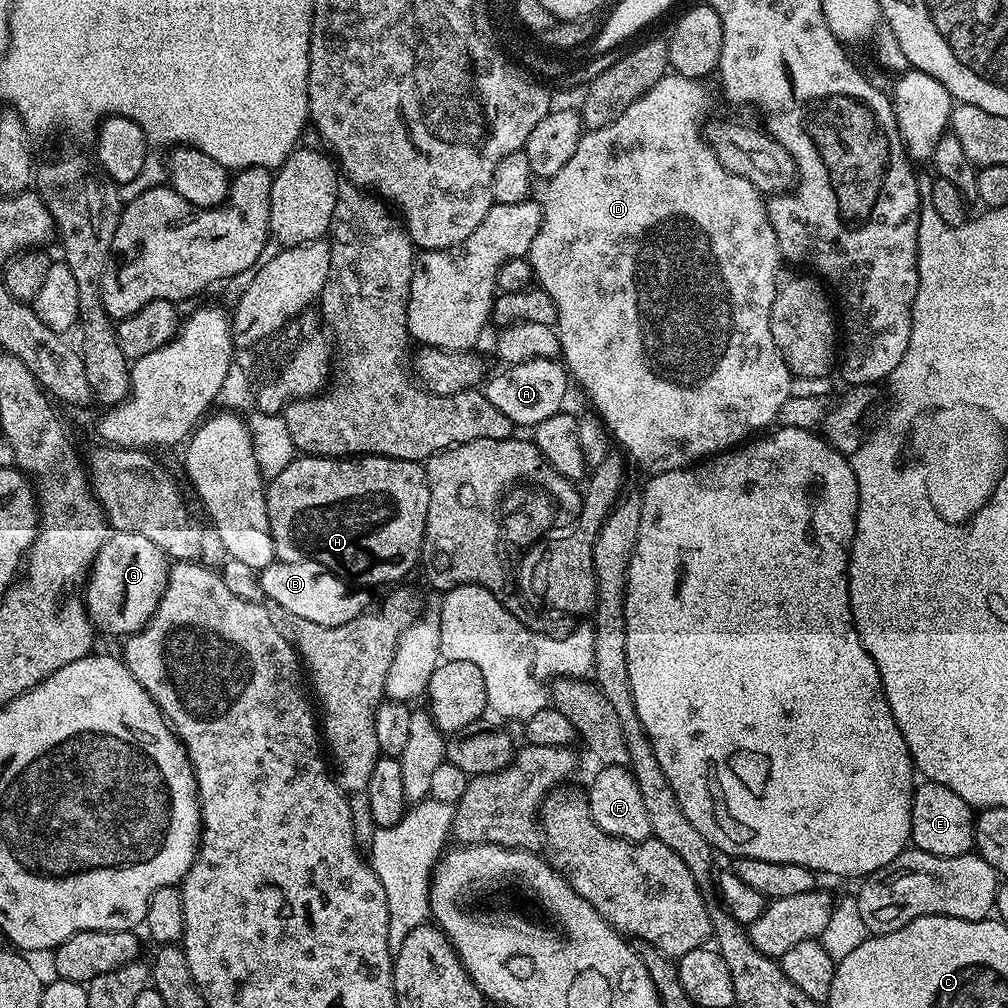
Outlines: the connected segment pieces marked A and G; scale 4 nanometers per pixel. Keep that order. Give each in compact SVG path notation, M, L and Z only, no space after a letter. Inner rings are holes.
M559 359L531 360L503 370L505 372L498 373L492 381L488 380L482 391L495 408L502 410L502 414L512 420L513 425L535 426L542 422L542 418L550 418L565 407L564 395L568 392L568 384L570 385L570 373Z
M113 531L98 550L82 597L93 629L108 636L127 638L145 628L164 596L169 571L169 557L154 546L150 538L133 532Z

